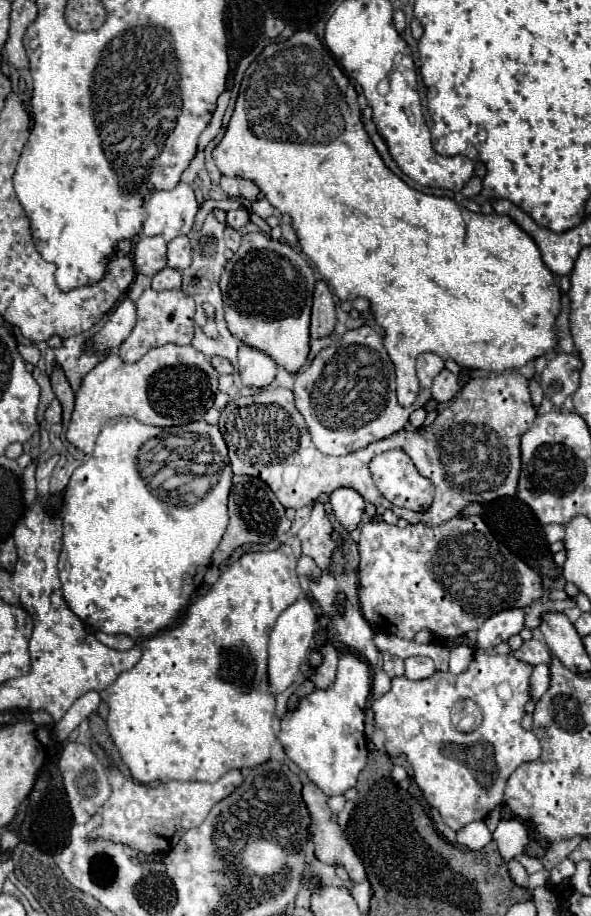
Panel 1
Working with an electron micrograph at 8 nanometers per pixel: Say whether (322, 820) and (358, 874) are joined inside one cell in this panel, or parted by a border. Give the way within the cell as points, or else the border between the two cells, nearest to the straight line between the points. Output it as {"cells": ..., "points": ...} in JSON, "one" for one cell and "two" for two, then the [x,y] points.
{"cells":"one","points":[[337,850]]}

